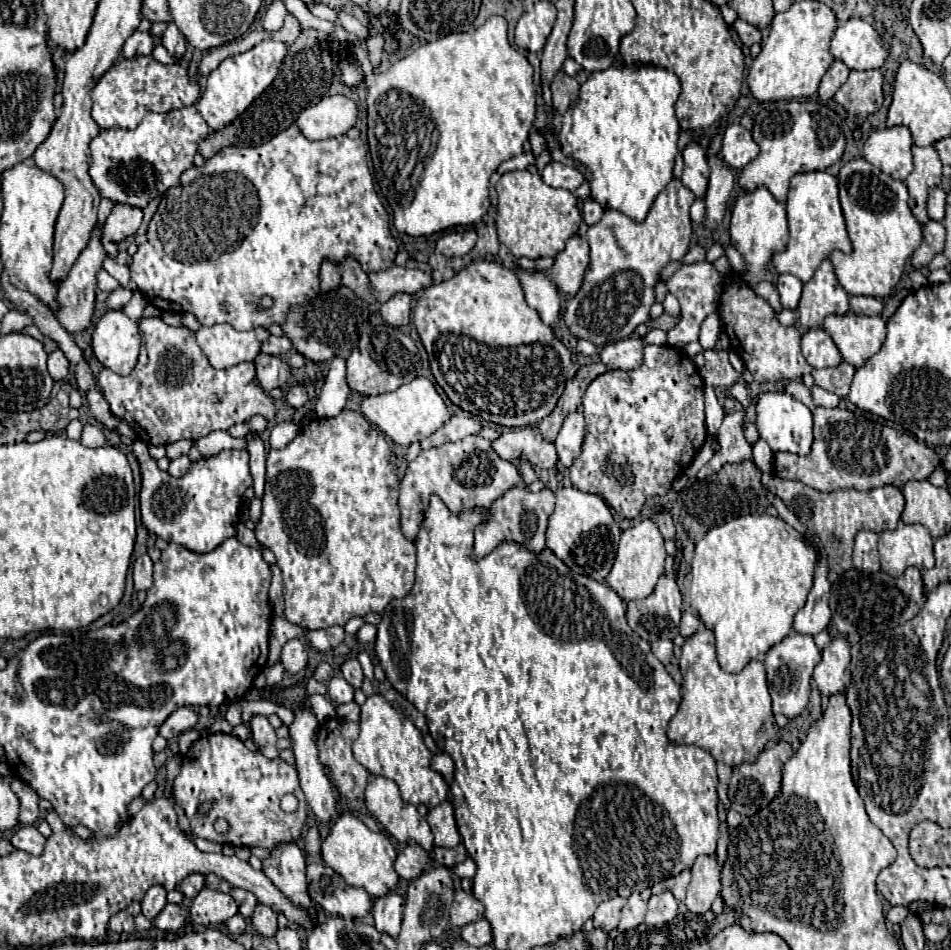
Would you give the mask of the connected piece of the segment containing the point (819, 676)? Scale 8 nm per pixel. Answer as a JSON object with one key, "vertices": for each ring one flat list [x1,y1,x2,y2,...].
{"vertices":[[835,637,823,651,821,663,817,663,813,679,823,695,833,695,843,691,851,679,851,645,845,637]]}

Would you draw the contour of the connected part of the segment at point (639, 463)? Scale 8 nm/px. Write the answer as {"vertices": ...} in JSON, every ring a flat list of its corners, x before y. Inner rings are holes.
{"vertices":[[645,345,645,359,633,371,599,375,583,395,583,413,587,423,585,443,581,455,569,469,571,483,579,491,605,497,623,519,637,517,647,497,665,495,671,489,671,481,685,473,706,441,703,379,685,351,667,345]]}

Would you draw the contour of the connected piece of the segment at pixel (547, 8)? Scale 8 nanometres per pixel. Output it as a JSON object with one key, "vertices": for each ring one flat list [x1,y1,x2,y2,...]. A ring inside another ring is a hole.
{"vertices":[[539,1,531,13,523,13,515,27,515,45,529,53,539,53,545,47,545,41,555,23,557,9,553,3]]}

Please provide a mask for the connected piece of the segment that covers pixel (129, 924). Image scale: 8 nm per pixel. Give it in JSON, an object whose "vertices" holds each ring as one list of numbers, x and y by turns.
{"vertices":[[119,911,109,919,109,929,115,933,131,933,133,931,133,917,127,911]]}

